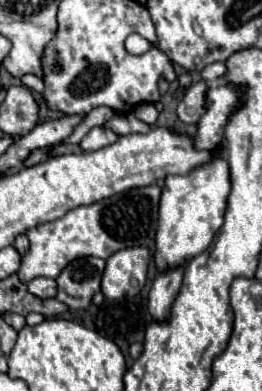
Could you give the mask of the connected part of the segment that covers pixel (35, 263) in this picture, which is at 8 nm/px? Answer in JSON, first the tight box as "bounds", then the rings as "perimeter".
{"bounds":[16,185,160,283],"perimeter":[[[148,185],[140,189],[130,189],[126,193],[118,193],[88,207],[76,207],[68,211],[64,217],[50,221],[48,225],[36,225],[36,229],[28,229],[26,237],[30,241],[30,247],[22,255],[22,263],[16,275],[24,283],[36,277],[56,279],[58,273],[78,257],[96,255],[108,259],[112,253],[126,247],[148,247],[156,235],[158,201],[160,187]]]}

